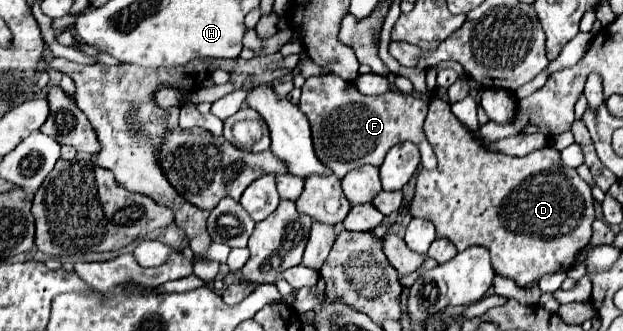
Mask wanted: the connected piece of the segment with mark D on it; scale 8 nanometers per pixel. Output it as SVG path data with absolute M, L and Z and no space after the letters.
M440 98L430 102L424 132L436 152L438 168L432 172L420 170L418 174L416 194L410 204L410 214L414 218L430 220L436 226L436 236L452 240L458 252L474 244L486 246L490 250L494 272L514 280L521 287L538 282L546 274L568 272L574 268L578 254L592 240L592 222L596 218L594 198L590 186L576 170L562 166L560 152L554 146L540 148L526 156L492 152L478 142L474 132L450 112L450 104Z

